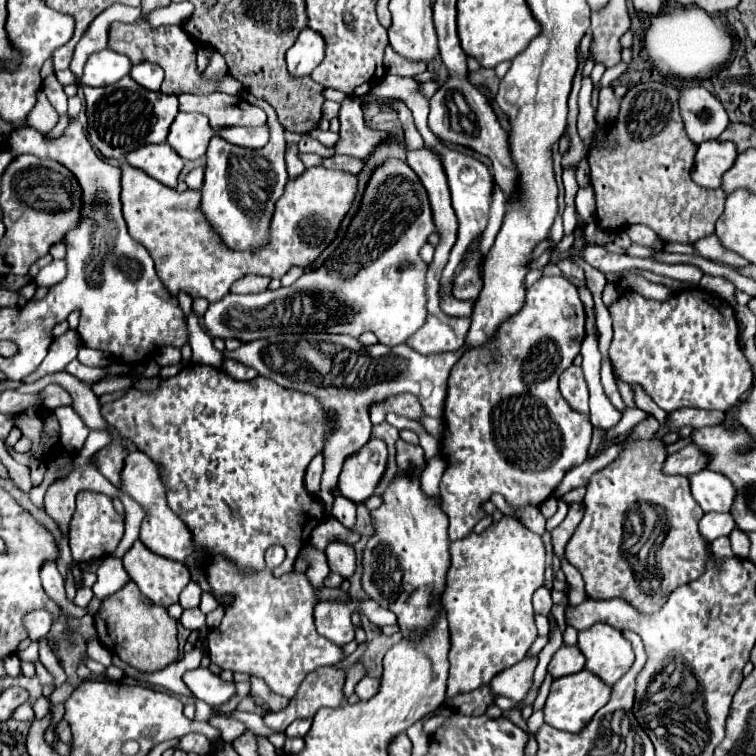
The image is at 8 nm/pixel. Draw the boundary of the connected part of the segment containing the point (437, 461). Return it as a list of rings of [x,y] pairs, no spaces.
[[[435,455],[433,459],[429,459],[429,465],[425,467],[421,475],[421,489],[427,491],[431,499],[437,499],[439,495],[439,481],[441,481],[443,471],[445,471],[445,461],[441,455]]]

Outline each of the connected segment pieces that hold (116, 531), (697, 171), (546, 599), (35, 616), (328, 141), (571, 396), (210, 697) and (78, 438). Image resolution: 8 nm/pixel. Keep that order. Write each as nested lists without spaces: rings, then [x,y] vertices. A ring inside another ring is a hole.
[[[79,491],[77,511],[73,515],[69,531],[69,547],[73,553],[73,561],[85,563],[91,559],[101,559],[111,555],[123,537],[123,529],[125,529],[125,517],[115,511],[111,497],[93,491]]]
[[[703,141],[699,145],[691,177],[705,189],[719,189],[725,171],[733,167],[735,159],[737,147],[731,145],[731,141]]]
[[[545,587],[537,589],[537,593],[533,595],[533,607],[535,607],[535,613],[547,617],[547,615],[549,615],[549,611],[547,611],[549,605],[551,605],[551,593],[549,593],[549,589],[545,589]]]
[[[31,611],[23,619],[23,625],[29,633],[29,639],[37,641],[49,633],[49,629],[53,625],[53,617],[49,617],[49,613],[45,613],[45,611]]]
[[[316,128],[313,129],[313,131],[311,131],[309,134],[327,147],[334,146],[339,140],[339,133],[335,133],[330,130],[323,131],[319,128]],[[316,132],[318,133],[316,134]]]
[[[571,365],[569,369],[565,369],[559,379],[559,389],[561,389],[565,401],[569,401],[569,405],[575,411],[589,413],[589,405],[587,405],[589,391],[587,391],[587,383],[585,383],[581,367]]]
[[[197,667],[193,671],[185,671],[183,683],[189,687],[189,691],[197,699],[209,703],[211,707],[221,705],[235,695],[235,683],[227,683],[203,667]]]
[[[61,406],[55,409],[55,415],[61,425],[61,437],[63,437],[61,441],[65,445],[65,451],[79,453],[89,435],[89,429],[83,425],[83,421],[71,406]]]

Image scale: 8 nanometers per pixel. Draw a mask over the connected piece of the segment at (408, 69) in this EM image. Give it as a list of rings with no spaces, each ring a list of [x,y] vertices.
[[[389,45],[385,51],[385,65],[391,75],[419,75],[427,71],[427,65],[417,65],[417,61],[405,61],[401,55],[397,55]]]

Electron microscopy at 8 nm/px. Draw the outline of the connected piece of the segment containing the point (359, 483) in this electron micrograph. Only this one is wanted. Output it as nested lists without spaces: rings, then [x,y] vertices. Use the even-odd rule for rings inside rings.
[[[375,437],[369,439],[361,451],[345,461],[339,475],[341,495],[355,503],[363,503],[365,499],[369,499],[387,469],[387,457],[389,453],[385,441]]]

